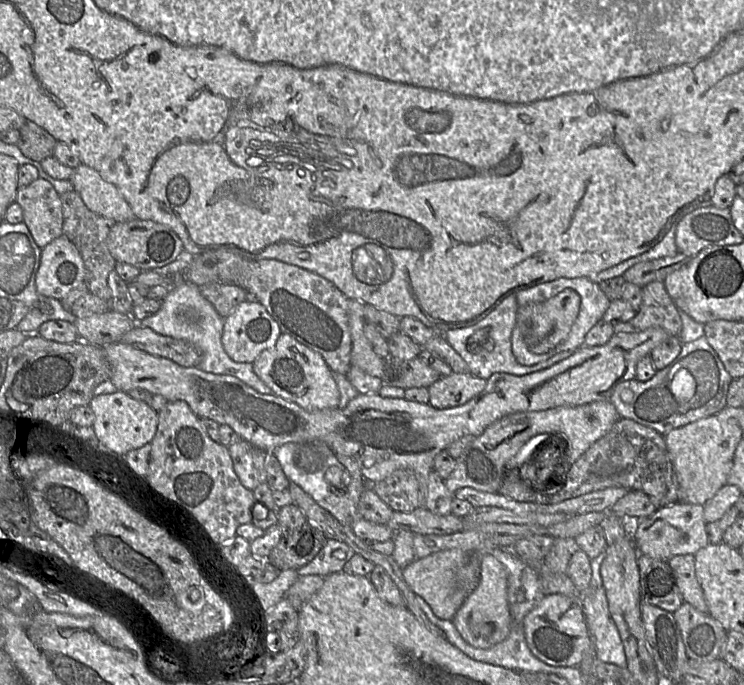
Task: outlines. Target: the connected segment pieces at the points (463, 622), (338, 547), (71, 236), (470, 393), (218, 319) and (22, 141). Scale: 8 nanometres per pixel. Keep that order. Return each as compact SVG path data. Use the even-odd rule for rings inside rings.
M484 552L478 585L460 606L452 622L461 637L475 648L488 649L506 639L510 632L508 573L491 553Z
M327 539L320 552L308 564L296 569L298 576L330 574L342 571L347 561L356 553L344 542Z
M75 190L61 194L60 201L63 214L62 235L65 235L77 247L82 256L85 267L84 282L88 291L103 300L110 301L108 276L114 270L116 260L109 252L107 236L116 222L88 209Z
M452 372L447 376L441 376L428 386L428 403L438 409L455 407L481 393L486 384L487 379L471 373Z
M182 282L168 290L156 313L137 323L161 335L186 340L199 346L202 350L202 360L197 367L201 370L234 376L261 394L271 394L271 389L253 371L252 363L235 362L225 352L221 341L224 319L213 305L201 295L199 286Z
M25 120L19 129L17 146L25 157L35 162L52 156L55 144L51 134L30 120Z

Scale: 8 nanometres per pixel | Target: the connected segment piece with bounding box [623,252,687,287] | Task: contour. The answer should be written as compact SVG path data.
M679 252L675 256L639 262L627 269L623 276L627 282L643 287L653 281L663 281L668 274L681 268L686 258Z

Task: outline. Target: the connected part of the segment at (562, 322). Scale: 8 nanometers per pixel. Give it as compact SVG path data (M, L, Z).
M566 288L544 302L519 306L516 326L520 329L529 350L533 353L545 353L562 342L569 334L580 303L580 295L575 290Z

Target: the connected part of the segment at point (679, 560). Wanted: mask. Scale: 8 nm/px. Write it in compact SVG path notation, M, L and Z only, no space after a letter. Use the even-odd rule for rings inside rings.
M693 554L673 556L668 559L668 563L674 572L684 602L707 613L708 608L703 589L695 572L695 556Z

